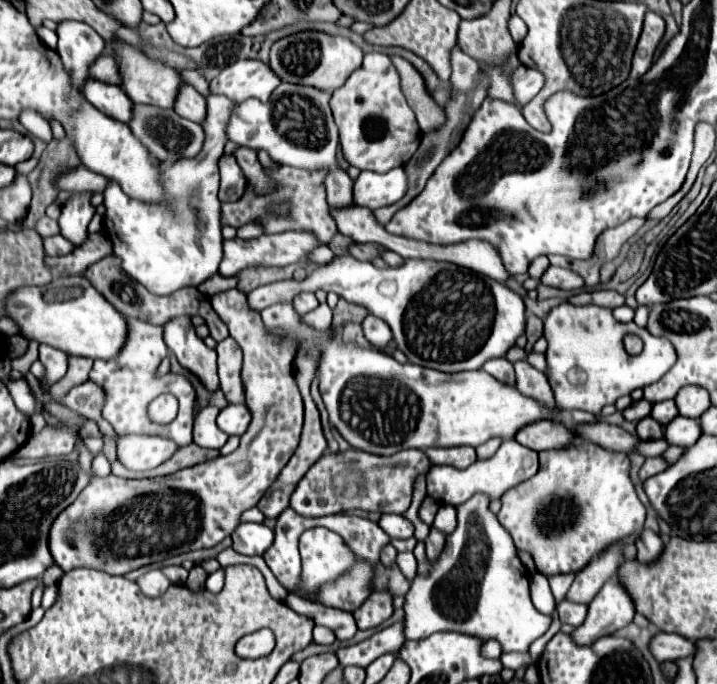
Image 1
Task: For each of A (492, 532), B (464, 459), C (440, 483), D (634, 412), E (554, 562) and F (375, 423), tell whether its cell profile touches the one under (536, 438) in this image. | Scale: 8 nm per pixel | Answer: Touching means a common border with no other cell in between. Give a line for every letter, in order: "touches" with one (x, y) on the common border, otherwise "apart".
A: apart
B: apart
C: touches (525, 445)
D: apart
E: touches (557, 448)
F: touches (528, 424)

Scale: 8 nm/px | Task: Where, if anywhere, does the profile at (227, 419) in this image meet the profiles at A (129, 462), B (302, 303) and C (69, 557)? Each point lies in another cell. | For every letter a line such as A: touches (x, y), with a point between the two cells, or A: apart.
A: apart
B: apart
C: touches (250, 420)

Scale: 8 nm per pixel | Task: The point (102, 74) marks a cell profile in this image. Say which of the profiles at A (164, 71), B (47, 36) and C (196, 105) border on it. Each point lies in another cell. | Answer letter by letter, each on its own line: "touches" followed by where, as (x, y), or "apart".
A: touches (118, 68)
B: apart
C: apart

